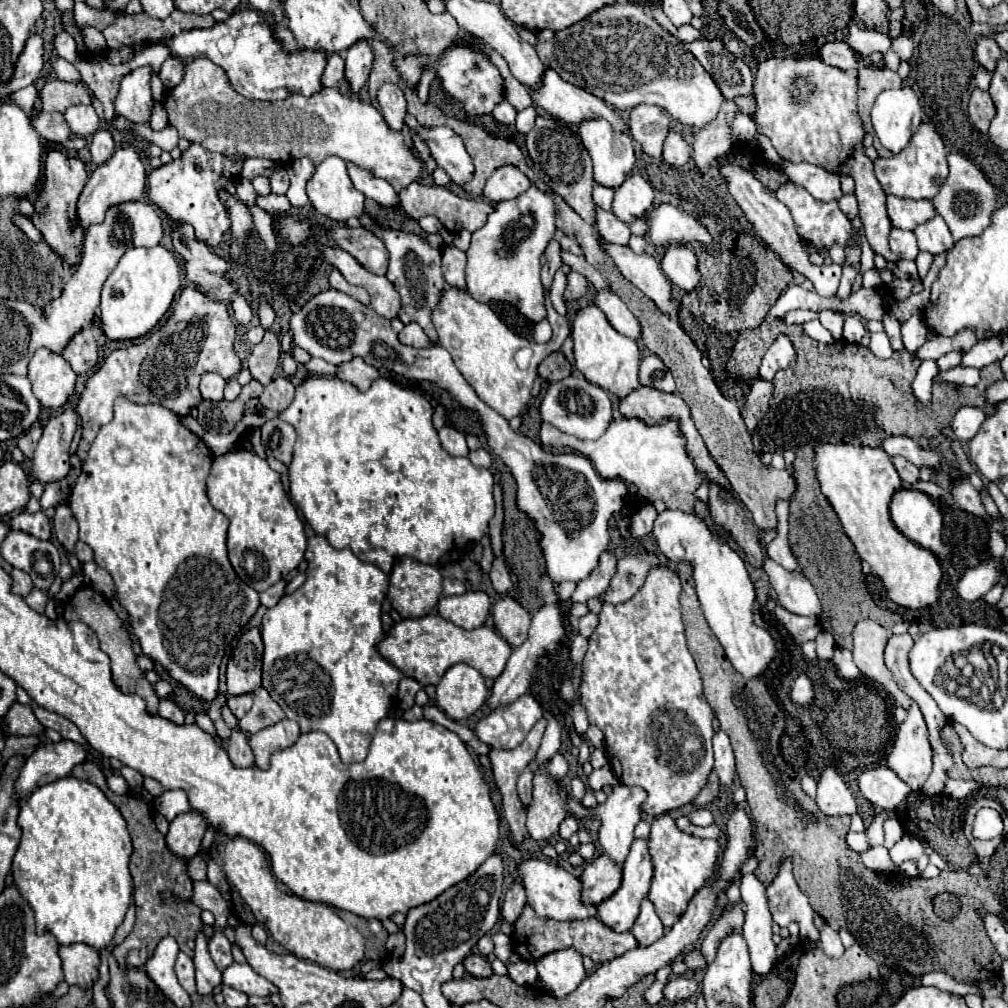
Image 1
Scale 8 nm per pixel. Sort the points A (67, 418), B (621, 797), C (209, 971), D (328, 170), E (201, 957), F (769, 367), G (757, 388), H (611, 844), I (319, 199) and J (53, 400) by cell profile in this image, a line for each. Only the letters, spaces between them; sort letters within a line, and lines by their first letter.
A
B H
C E
D I
F
G
J

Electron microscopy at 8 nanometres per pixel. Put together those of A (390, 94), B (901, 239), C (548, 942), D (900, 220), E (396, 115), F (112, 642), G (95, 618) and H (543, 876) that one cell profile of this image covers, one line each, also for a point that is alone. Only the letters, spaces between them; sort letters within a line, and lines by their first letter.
A E
B
C
D
F G
H

